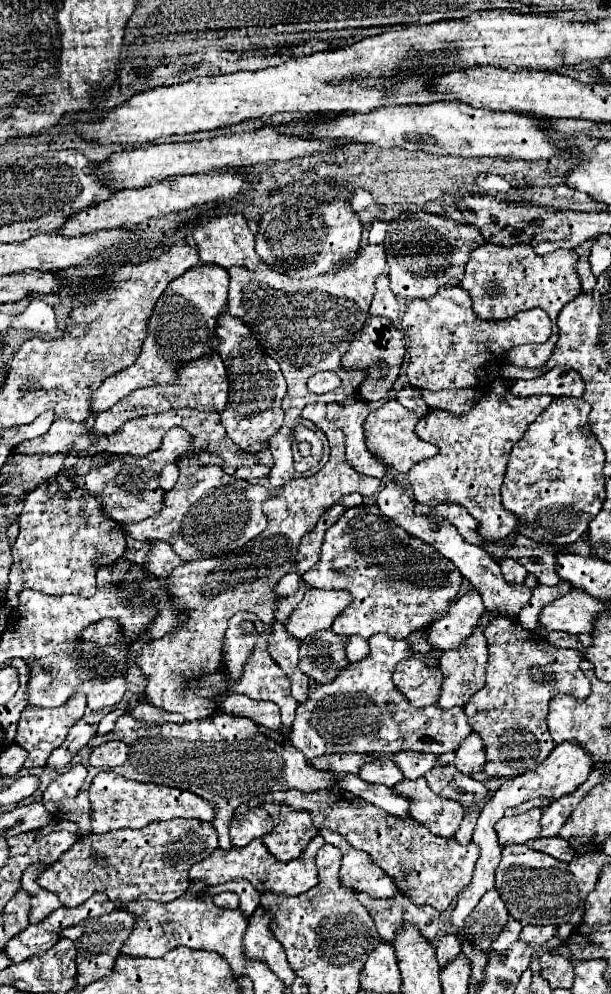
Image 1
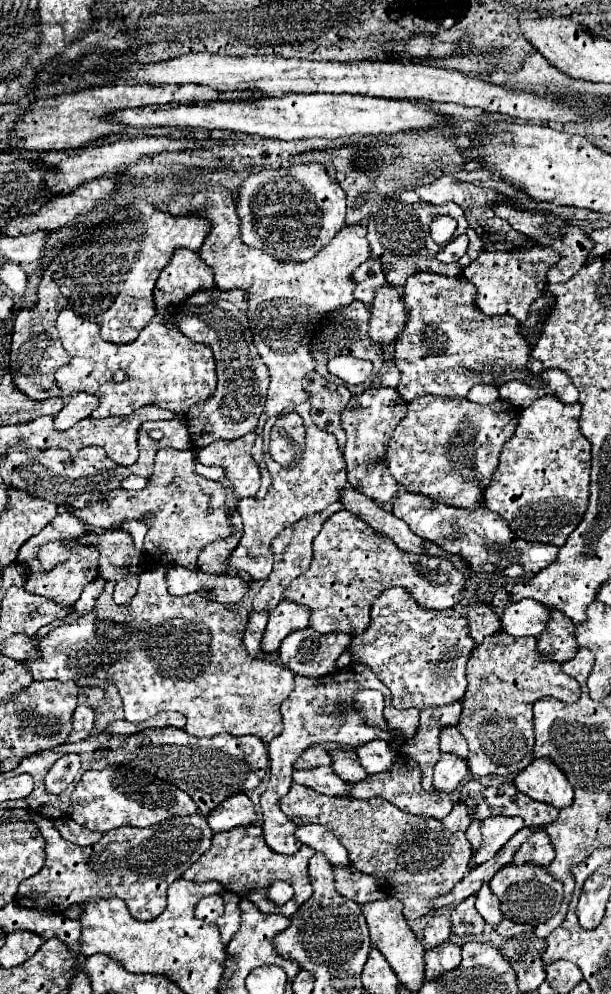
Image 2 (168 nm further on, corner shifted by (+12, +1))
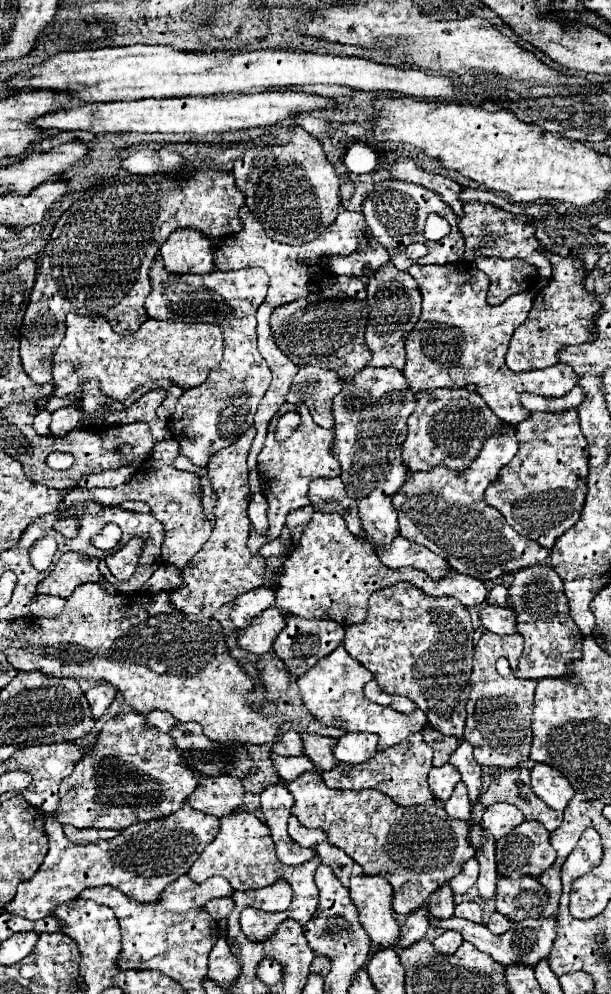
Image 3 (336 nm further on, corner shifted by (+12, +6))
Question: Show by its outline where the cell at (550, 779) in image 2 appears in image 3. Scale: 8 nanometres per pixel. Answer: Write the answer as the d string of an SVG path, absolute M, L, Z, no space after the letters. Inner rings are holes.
M536 764L532 768L532 790L554 810L564 810L574 798L574 790L566 776L548 764Z

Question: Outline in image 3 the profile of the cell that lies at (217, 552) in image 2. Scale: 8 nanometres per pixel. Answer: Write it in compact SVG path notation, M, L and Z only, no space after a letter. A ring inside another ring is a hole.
M250 426L232 446L224 448L224 452L216 452L216 456L208 460L208 478L216 492L216 520L212 534L202 550L182 568L182 586L170 592L170 604L184 614L202 614L212 618L212 614L226 602L232 602L236 596L264 584L266 560L260 552L250 552L246 546L250 536L250 520L246 516L246 508L250 504L246 458L254 436L256 428Z

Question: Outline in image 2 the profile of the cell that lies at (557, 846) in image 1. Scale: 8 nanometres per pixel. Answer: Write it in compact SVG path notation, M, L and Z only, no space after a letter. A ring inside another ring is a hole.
M538 829L524 845L520 845L520 851L516 851L512 863L536 863L536 865L550 865L556 851L548 839L548 833L544 829Z

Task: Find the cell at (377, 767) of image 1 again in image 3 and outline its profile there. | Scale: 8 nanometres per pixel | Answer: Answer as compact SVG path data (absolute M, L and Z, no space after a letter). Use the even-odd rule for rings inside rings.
M302 734L302 744L304 744L304 756L308 756L310 762L314 762L318 772L324 772L336 766L336 758L332 756L336 738L326 738L318 734Z

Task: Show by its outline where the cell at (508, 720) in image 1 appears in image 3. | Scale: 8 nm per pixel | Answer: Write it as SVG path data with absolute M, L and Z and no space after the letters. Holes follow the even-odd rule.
M484 632L474 648L474 670L470 676L470 700L466 706L468 720L464 740L474 748L474 760L480 766L514 768L528 760L532 744L532 714L534 709L534 688L536 680L520 680L516 676L498 676L496 660L506 658L510 668L516 668L522 654L524 638L514 632L510 636L498 636Z

